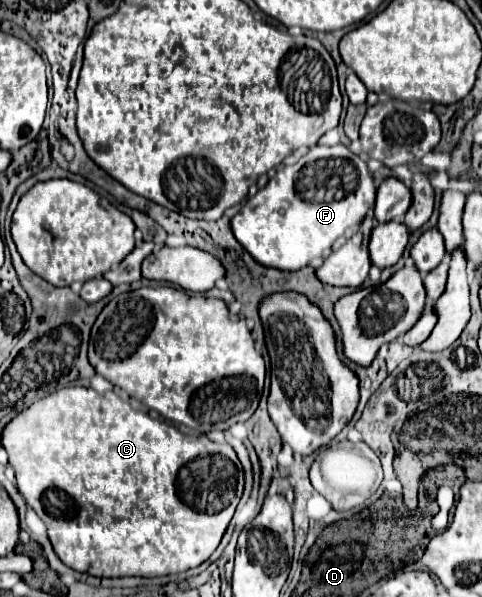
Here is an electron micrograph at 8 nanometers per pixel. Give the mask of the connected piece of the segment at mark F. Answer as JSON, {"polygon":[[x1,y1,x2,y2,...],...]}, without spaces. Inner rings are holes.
{"polygon":[[316,145,296,165,280,169,254,197,250,197,242,205,242,209,232,219,232,231,234,231,234,237,242,243,242,247,258,263,266,267,296,271,310,263,308,266,317,269,332,253,332,243,338,237,343,235,349,239,356,233,358,225,362,223,362,217,374,207,374,197,376,197,374,181,362,157,354,155,344,145,336,145,336,147]]}

